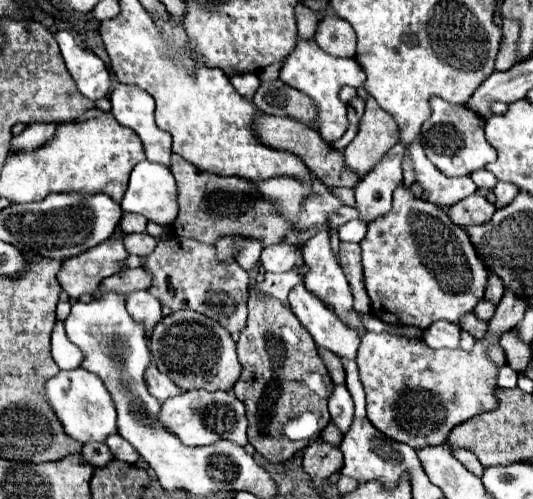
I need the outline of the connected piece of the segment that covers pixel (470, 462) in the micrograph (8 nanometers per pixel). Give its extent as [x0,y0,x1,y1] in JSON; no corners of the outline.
[452,450,484,476]

